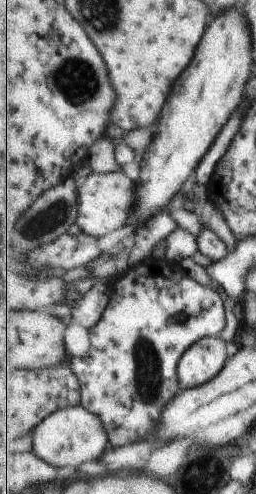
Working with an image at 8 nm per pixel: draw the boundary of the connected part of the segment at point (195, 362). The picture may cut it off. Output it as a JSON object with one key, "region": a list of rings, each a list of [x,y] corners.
{"region":[[[220,336],[197,341],[183,353],[179,361],[179,382],[182,389],[192,389],[214,379],[228,361],[228,343]]]}

